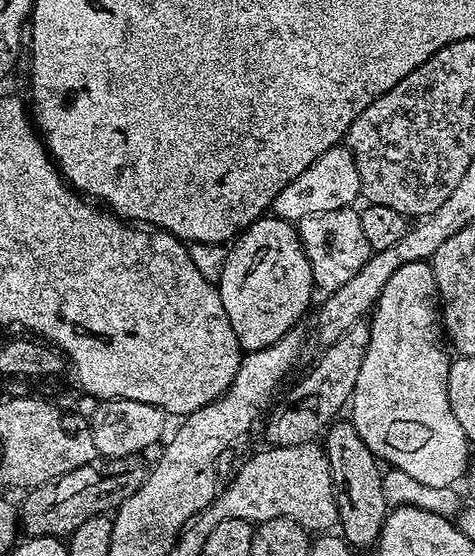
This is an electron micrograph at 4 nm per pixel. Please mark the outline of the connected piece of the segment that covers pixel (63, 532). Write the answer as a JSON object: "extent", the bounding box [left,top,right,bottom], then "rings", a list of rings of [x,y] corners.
{"extent":[18,456,144,538],"rings":[[[135,456],[108,458],[103,461],[104,472],[116,484],[92,484],[92,464],[82,466],[70,474],[61,476],[59,480],[51,480],[49,484],[39,484],[23,493],[24,501],[18,504],[18,524],[25,537],[58,536],[67,538],[72,535],[86,518],[102,516],[120,507],[120,503],[138,486],[142,486],[144,476],[140,472],[141,461]]]}

